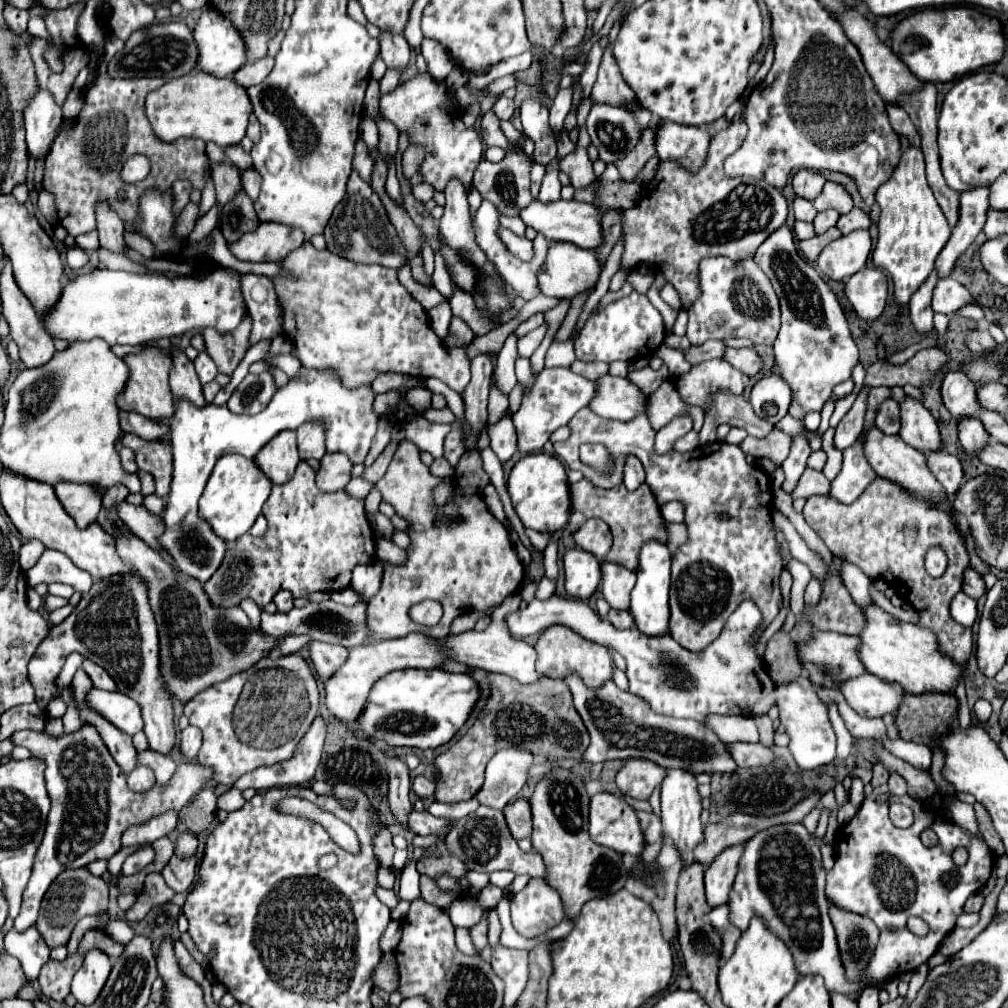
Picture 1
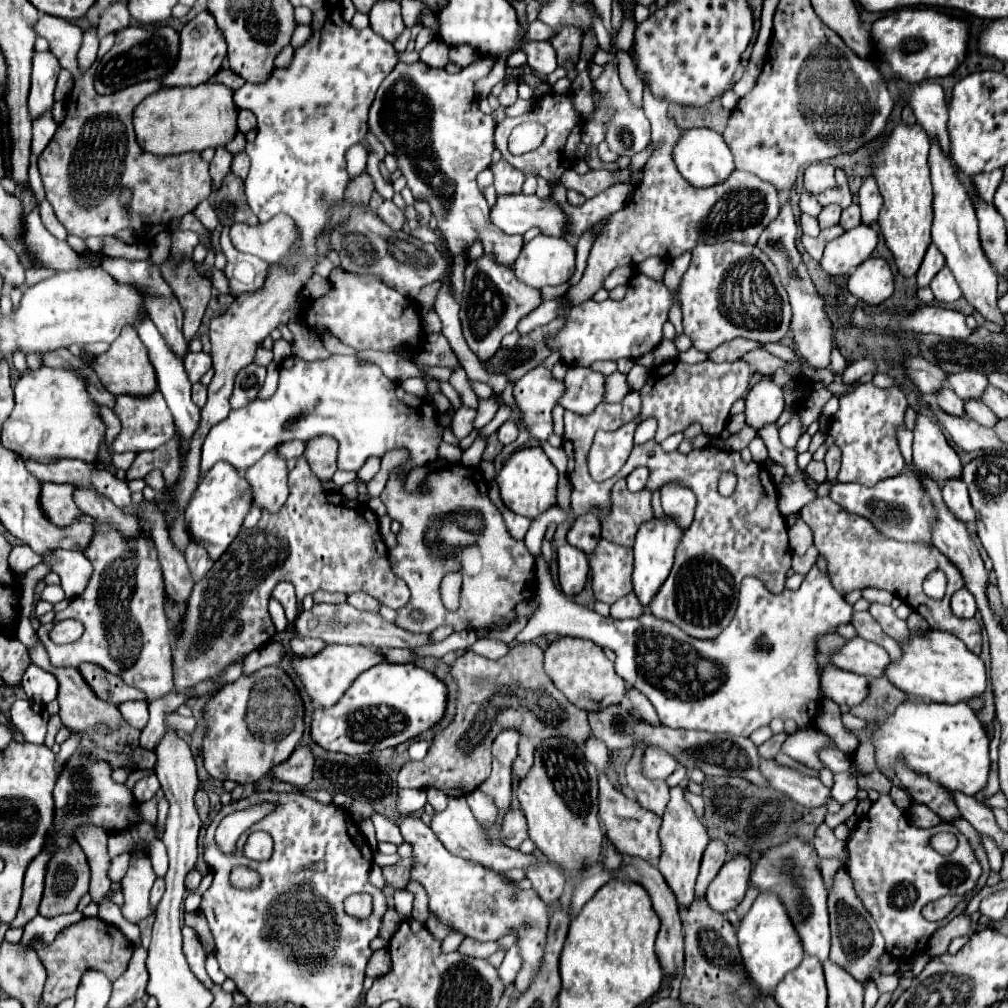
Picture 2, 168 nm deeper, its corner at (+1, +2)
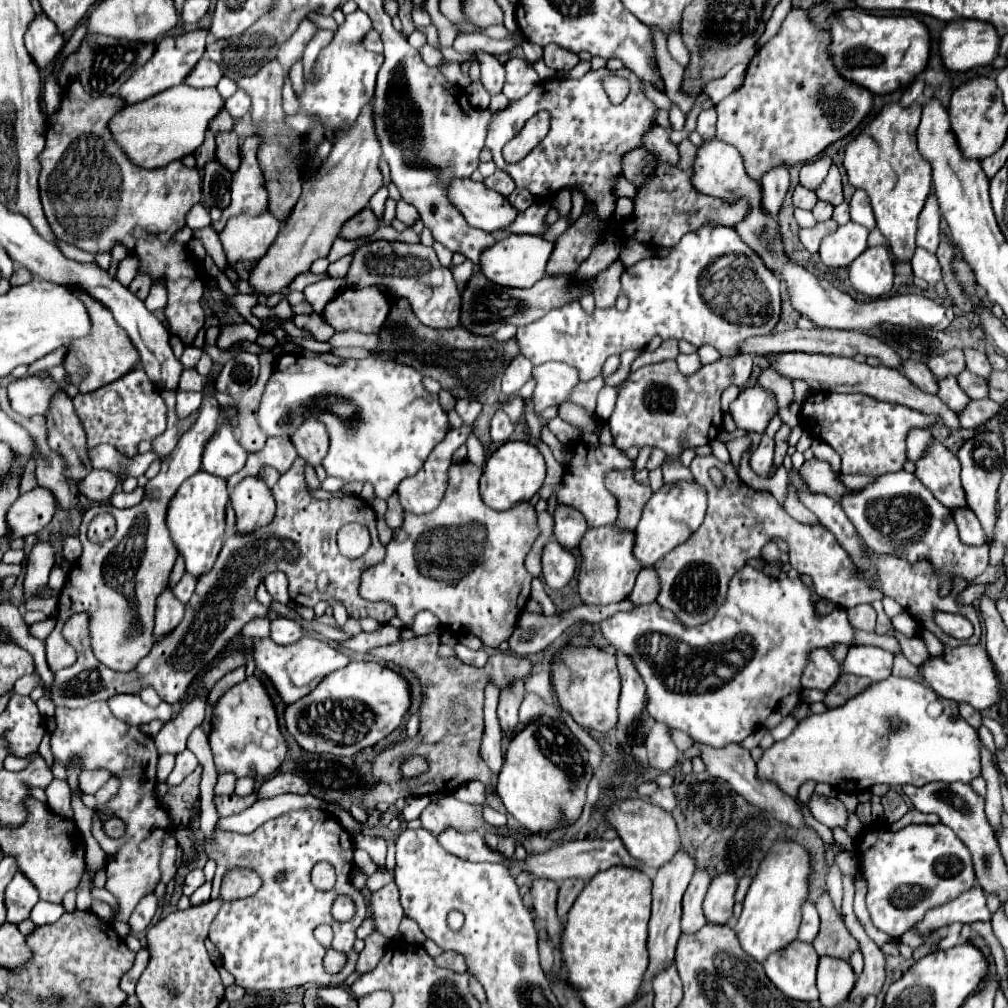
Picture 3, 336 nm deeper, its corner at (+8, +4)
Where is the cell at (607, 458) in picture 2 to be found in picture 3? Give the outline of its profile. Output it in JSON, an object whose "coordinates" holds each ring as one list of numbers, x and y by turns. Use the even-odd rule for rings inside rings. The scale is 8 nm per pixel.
{"coordinates":[[749,353,739,357,723,357,711,365,701,367,695,375,687,377,677,369,675,361,661,361,631,371,625,381,617,385,617,403,609,419,615,447,627,451,629,447,659,447,665,451,663,479,673,483,677,479,691,479,691,471,679,463,685,449,711,443,723,425,719,397,729,385,743,387,751,375,753,357]]}

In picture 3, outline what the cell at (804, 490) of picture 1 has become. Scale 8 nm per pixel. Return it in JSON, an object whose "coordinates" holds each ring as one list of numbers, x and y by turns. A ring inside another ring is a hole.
{"coordinates":[[897,471,881,475,859,493,845,495,841,507,849,521,855,523,863,541,875,553,897,555,909,563,917,563,921,559,933,563,939,579,939,595,943,597,951,591,955,577,963,577,967,583,973,583,987,569,989,549,961,543,951,509,943,507,943,503,939,503,913,473]]}

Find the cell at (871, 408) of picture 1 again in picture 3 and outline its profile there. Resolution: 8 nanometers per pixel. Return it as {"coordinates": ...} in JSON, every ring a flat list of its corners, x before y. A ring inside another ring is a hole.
{"coordinates":[[811,393,801,405,801,427,813,437,829,443,841,455,843,473,859,473,879,477,883,473,901,471,907,461,905,439,911,429,931,429,939,419,921,411,887,403,863,393]]}

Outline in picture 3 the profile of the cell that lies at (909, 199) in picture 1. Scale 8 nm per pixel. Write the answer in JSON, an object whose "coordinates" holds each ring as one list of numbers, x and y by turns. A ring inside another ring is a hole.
{"coordinates":[[915,101,909,107,899,103,887,103,871,119,861,133,847,143,843,167,847,179,855,189,867,191,879,231,891,243,891,251,897,259,909,261,915,253,915,229,919,211,931,191,931,165,921,157,917,149,917,125,921,119,923,103]]}

